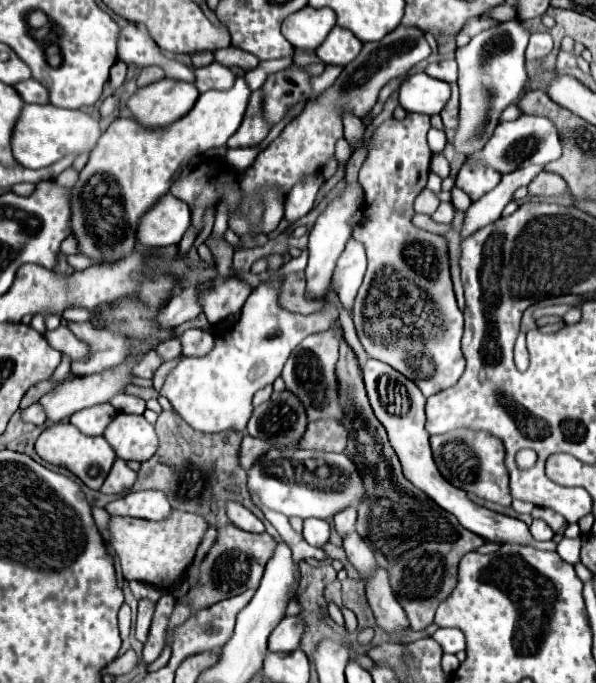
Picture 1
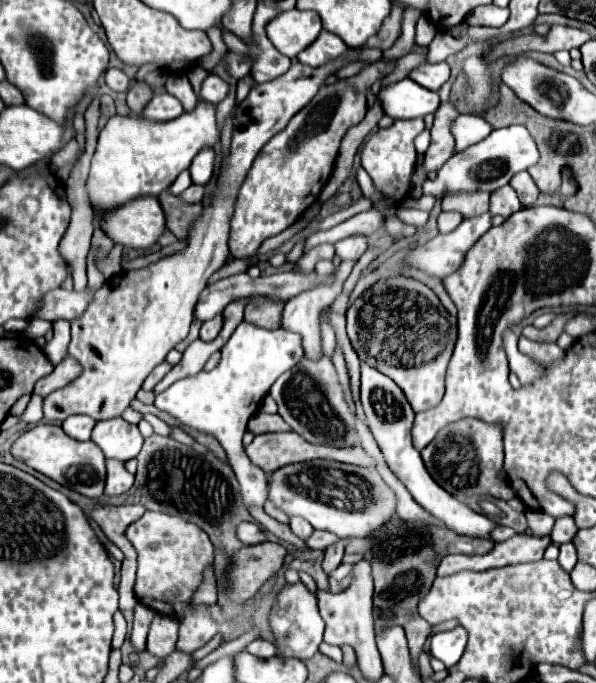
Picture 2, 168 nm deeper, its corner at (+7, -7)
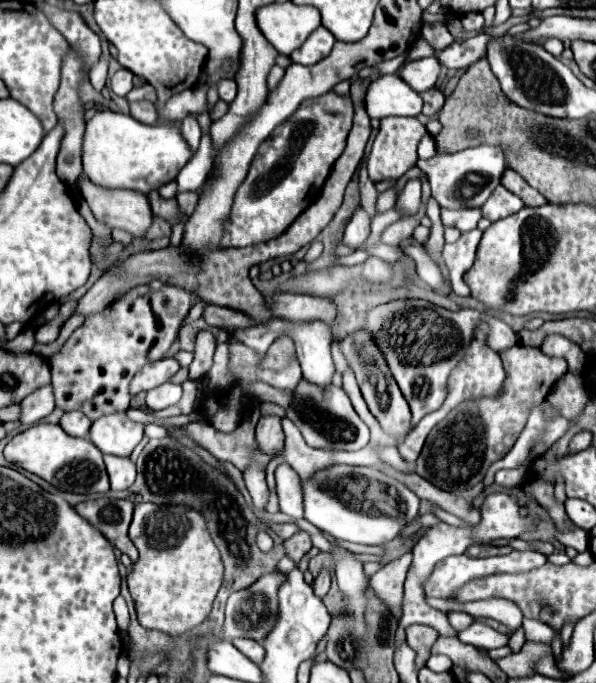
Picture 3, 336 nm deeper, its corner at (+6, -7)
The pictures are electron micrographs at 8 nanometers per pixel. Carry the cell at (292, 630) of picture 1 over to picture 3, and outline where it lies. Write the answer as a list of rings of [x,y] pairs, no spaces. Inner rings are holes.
[[[236,638],[236,640],[232,640],[232,644],[234,644],[244,656],[248,656],[254,664],[260,664],[260,662],[264,660],[264,648],[262,648],[260,642],[250,640],[250,638]]]

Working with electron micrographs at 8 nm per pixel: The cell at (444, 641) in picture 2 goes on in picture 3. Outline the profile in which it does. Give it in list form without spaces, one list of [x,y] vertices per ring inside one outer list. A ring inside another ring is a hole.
[[[478,620],[468,630],[460,632],[458,638],[466,644],[472,644],[476,648],[486,648],[486,650],[500,648],[500,646],[508,644],[508,636],[496,632],[492,626],[484,624],[484,622],[478,622]]]

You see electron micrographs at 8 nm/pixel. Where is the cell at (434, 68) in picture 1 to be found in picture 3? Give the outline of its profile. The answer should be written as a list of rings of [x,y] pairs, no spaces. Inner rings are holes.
[[[430,56],[430,58],[420,58],[420,60],[410,60],[400,68],[400,78],[416,92],[424,92],[434,88],[438,76],[440,76],[440,62]]]

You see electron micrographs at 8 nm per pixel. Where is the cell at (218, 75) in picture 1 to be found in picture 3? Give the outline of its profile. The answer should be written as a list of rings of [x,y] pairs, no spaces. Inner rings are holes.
[[[222,80],[218,84],[218,94],[224,102],[232,102],[236,98],[236,82],[234,80]]]

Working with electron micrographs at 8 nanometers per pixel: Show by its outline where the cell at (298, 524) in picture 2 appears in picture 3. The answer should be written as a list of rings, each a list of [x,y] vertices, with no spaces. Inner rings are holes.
[[[280,464],[274,472],[276,484],[278,484],[278,498],[280,498],[280,510],[292,518],[302,518],[302,484],[296,470],[288,464]]]

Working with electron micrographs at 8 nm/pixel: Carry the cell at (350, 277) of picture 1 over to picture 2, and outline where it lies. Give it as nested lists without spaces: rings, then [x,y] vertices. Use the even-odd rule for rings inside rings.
[[[351,236],[351,238],[335,242],[335,254],[341,260],[357,262],[365,250],[367,250],[367,238],[365,236]]]

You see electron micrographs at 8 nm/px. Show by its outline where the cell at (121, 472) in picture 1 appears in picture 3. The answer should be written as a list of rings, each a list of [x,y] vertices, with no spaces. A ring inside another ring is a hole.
[[[104,456],[104,464],[110,476],[112,490],[126,490],[132,486],[136,478],[136,466],[130,458],[120,458],[120,456]]]

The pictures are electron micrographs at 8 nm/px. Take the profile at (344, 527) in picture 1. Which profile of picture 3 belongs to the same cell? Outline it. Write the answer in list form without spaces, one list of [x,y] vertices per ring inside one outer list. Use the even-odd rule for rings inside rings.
[[[322,570],[322,572],[318,574],[318,578],[314,580],[314,584],[312,584],[314,594],[316,594],[318,598],[324,598],[324,596],[326,596],[326,592],[328,592],[328,588],[330,588],[330,582],[332,582],[330,570]]]

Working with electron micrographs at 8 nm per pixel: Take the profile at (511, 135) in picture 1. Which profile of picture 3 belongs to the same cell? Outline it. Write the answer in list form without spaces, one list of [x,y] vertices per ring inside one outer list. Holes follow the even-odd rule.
[[[476,146],[456,154],[434,156],[430,160],[418,160],[416,164],[432,186],[432,196],[442,208],[480,208],[500,184],[502,172],[508,168],[504,152],[498,146]]]

